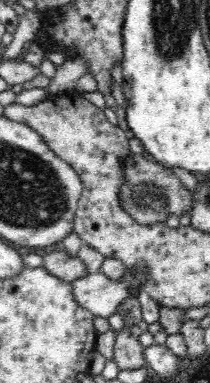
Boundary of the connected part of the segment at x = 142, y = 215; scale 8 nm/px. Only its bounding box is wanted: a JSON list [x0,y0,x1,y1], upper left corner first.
[119,153,192,226]

